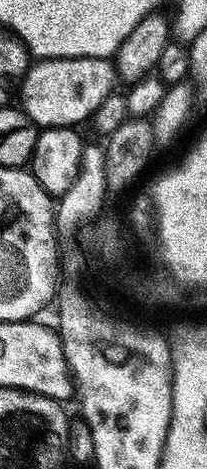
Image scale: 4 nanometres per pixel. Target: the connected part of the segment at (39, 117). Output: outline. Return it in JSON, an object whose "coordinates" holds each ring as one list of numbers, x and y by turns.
{"coordinates":[[97,57,46,58,34,61,19,86,21,108,35,122,47,129,55,126,74,127,94,115,117,84,115,65,110,59]]}

